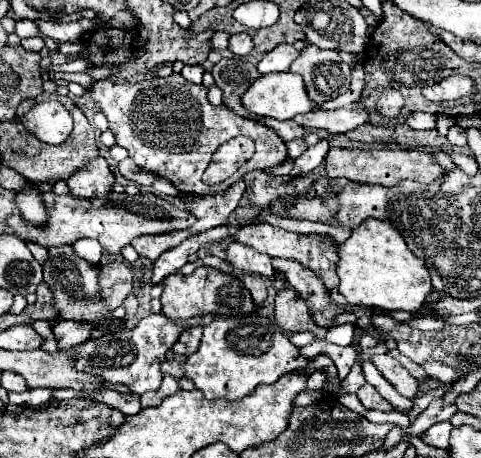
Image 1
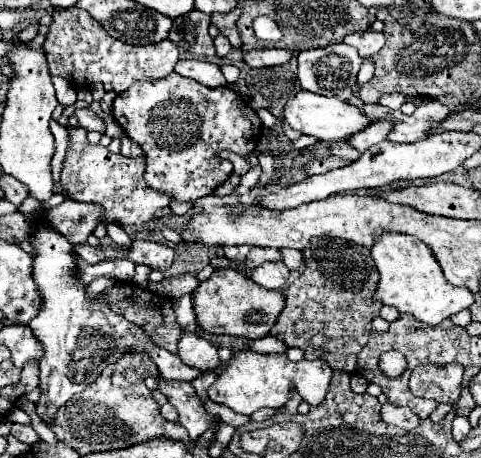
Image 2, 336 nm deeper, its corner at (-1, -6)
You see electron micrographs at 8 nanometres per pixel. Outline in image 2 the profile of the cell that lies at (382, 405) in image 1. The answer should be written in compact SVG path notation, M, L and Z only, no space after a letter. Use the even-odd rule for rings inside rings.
M385 404L381 408L381 414L383 414L383 420L403 430L415 430L419 426L419 416L409 408L395 408L391 404Z

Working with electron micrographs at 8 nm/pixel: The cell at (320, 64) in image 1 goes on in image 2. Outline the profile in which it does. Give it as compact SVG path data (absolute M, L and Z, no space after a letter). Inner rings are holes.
M331 44L325 48L303 50L299 52L299 82L309 92L347 100L351 96L351 86L357 82L359 66L361 66L361 56L353 46L347 44Z

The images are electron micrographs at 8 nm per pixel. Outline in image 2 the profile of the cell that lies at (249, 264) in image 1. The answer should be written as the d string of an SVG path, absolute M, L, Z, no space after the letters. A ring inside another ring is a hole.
M265 262L257 266L249 278L263 288L281 290L289 282L289 268L283 262Z

